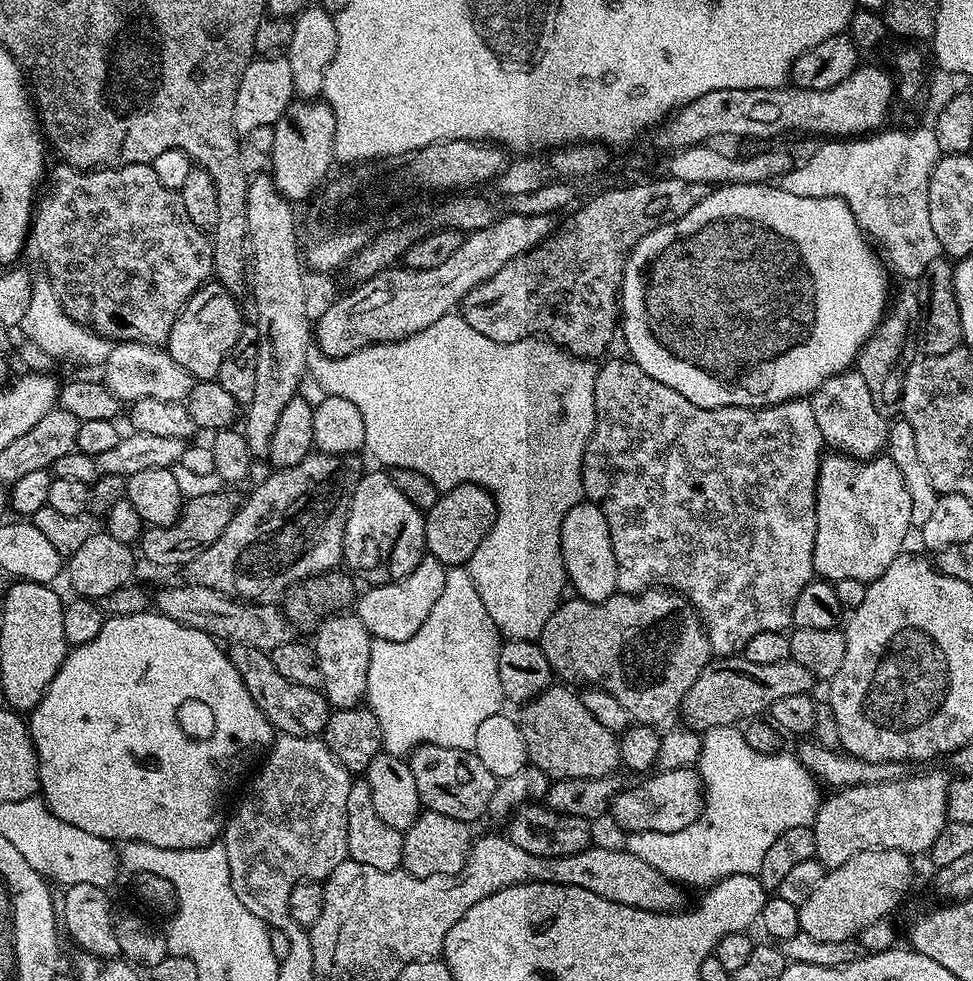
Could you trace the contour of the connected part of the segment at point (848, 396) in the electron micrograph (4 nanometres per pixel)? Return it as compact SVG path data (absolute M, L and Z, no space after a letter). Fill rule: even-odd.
M859 370L831 376L810 399L814 422L818 422L818 430L822 430L822 438L829 449L853 456L855 460L871 460L885 451L890 424L884 421L885 413L874 402L870 386L866 386L866 378Z

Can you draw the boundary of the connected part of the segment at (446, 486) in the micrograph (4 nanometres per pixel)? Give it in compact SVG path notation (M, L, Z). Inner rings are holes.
M449 314L438 318L434 326L426 326L426 330L408 336L404 340L398 340L394 344L371 344L369 348L363 348L349 356L316 354L308 362L308 372L311 379L312 376L316 379L317 386L322 390L321 393L341 396L346 398L346 402L354 402L354 406L358 406L358 411L362 414L362 422L366 422L364 448L372 451L373 458L380 463L377 465L387 466L389 469L416 470L430 478L440 494L450 491L454 486L477 484L485 488L494 498L496 503L494 526L486 534L486 538L482 538L478 550L474 550L466 567L470 578L474 578L474 587L477 588L482 603L486 605L490 618L494 618L496 629L499 630L501 637L509 640L534 641L539 641L542 626L546 626L546 618L550 618L550 614L554 614L554 610L561 604L562 597L565 595L563 594L564 588L566 592L560 527L572 507L585 499L584 483L580 471L584 461L584 451L596 425L596 403L594 402L596 369L597 365L591 359L577 358L547 338L519 340L509 344L494 342L478 334L478 330L474 330L474 326L466 323L463 315L460 314Z

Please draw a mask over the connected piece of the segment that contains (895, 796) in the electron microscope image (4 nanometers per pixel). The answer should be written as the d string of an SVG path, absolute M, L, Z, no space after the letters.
M920 772L917 776L908 774L899 780L881 784L859 784L828 794L832 796L825 795L816 809L816 819L810 825L816 847L815 859L819 860L825 869L831 870L854 858L854 854L862 854L875 848L907 852L913 858L919 857L919 852L927 853L934 846L934 838L938 838L945 824L949 823L949 783L949 777L944 777L940 772Z

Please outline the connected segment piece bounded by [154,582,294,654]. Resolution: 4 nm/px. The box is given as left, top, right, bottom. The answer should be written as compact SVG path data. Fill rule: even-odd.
M185 582L176 584L173 588L158 589L154 592L154 608L160 615L187 628L202 630L217 641L228 640L229 645L245 644L269 654L294 638L292 623L272 602L245 602L223 596L218 590L210 590L210 586L201 584Z

